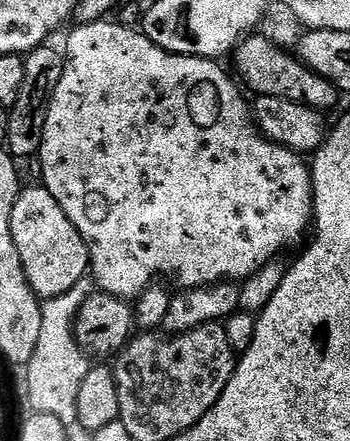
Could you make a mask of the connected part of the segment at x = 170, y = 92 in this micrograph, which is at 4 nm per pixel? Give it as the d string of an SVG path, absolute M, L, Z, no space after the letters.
M111 19L94 21L88 25L76 24L74 28L67 37L63 74L51 96L45 119L45 135L41 139L37 162L39 161L39 169L43 172L42 188L47 189L49 195L57 199L57 203L61 203L61 211L69 215L69 223L73 223L81 239L85 239L91 256L89 273L102 292L134 299L144 293L156 279L167 279L163 277L172 277L179 287L188 289L217 285L220 281L239 283L265 267L269 259L287 251L283 249L304 240L303 232L306 229L308 232L312 224L315 207L315 192L311 189L308 162L300 154L273 143L259 132L255 126L255 118L251 116L248 98L239 94L240 86L233 80L230 72L227 74L219 66L222 64L218 60L170 53L157 47L157 43L153 43L138 28L114 25Z

